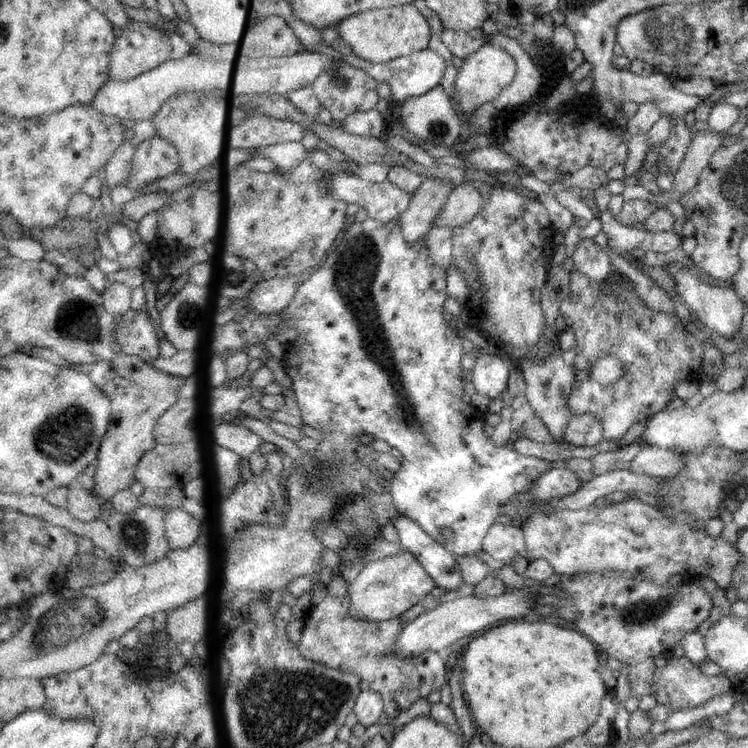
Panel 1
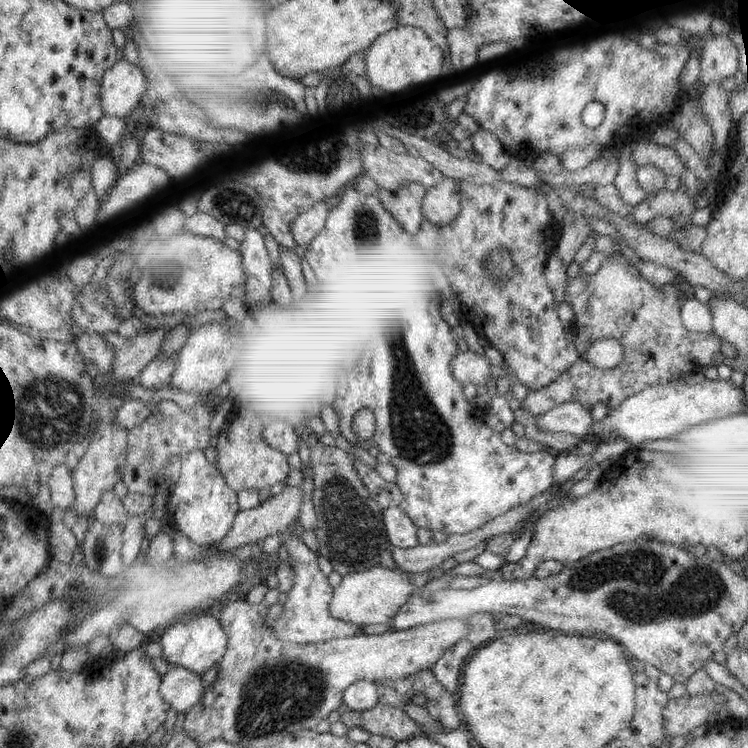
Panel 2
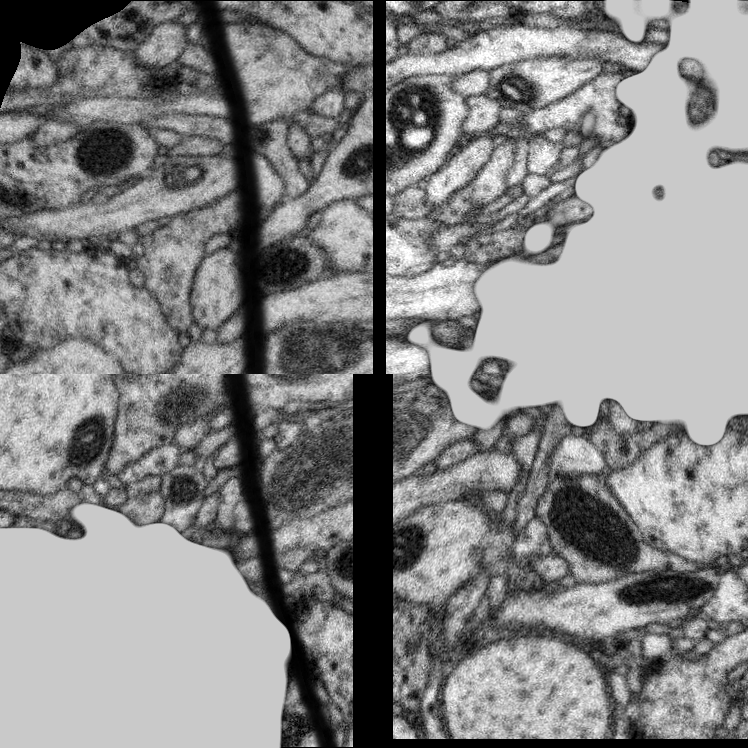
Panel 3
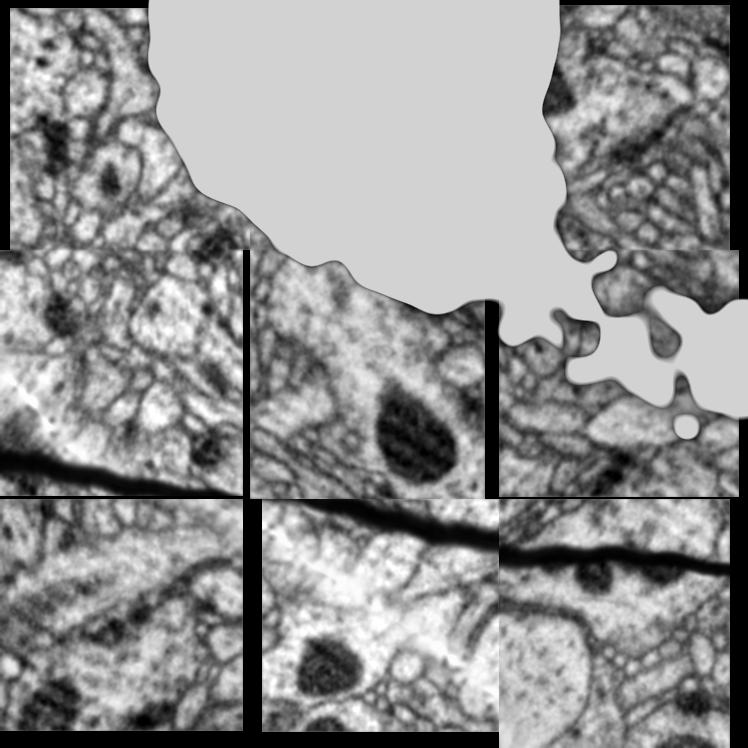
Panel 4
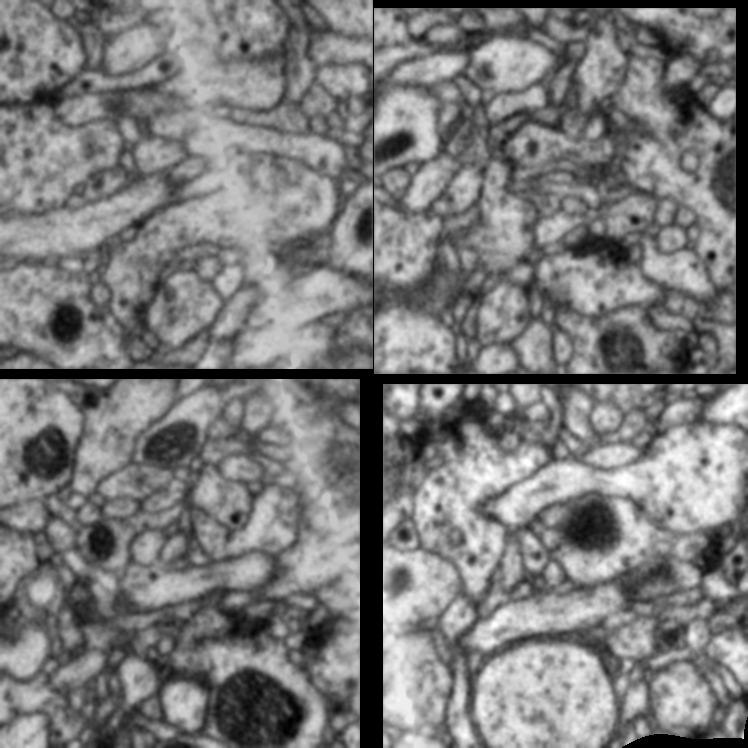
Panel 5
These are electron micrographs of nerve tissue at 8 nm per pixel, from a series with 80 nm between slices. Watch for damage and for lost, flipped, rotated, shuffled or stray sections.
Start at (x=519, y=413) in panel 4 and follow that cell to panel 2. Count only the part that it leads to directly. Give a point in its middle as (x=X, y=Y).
(x=566, y=418)

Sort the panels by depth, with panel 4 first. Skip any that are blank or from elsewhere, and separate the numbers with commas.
4, 2, 1, 5, 3

